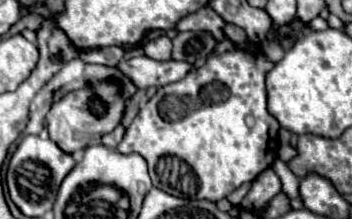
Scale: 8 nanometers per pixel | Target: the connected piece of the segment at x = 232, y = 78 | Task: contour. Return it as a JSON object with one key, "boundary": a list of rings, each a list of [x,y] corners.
{"boundary":[[[232,49],[208,57],[208,61],[176,83],[168,83],[140,109],[118,145],[120,153],[138,153],[146,159],[152,185],[168,195],[182,199],[220,201],[236,191],[242,183],[254,181],[270,167],[278,151],[280,123],[266,109],[266,75],[274,63],[256,49]]]}

